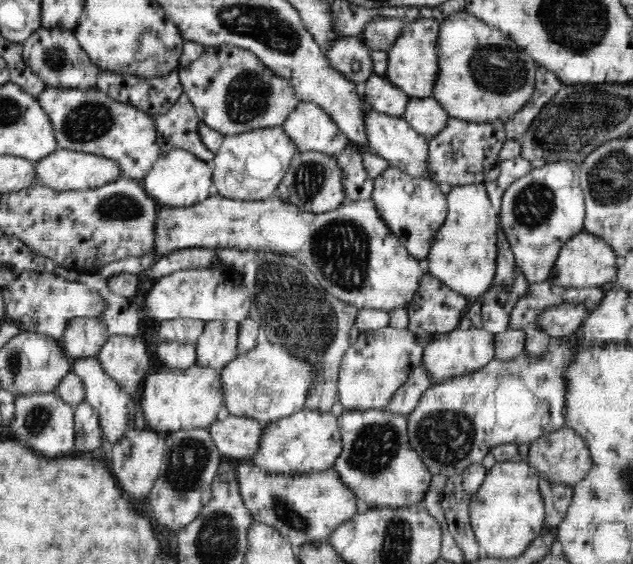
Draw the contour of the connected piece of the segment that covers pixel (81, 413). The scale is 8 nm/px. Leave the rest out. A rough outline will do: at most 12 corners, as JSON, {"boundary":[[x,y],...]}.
{"boundary":[[86,401],[74,408],[75,453],[102,444],[98,411]]}

